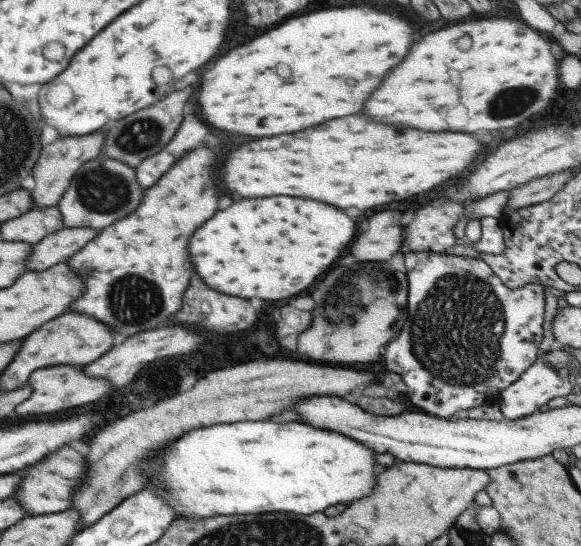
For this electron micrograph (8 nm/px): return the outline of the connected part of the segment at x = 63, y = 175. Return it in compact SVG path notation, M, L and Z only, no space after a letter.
M95 131L87 136L75 136L75 138L59 138L53 144L45 146L41 150L39 162L31 169L31 176L35 179L35 188L31 190L33 210L35 208L47 208L58 206L63 193L70 185L73 175L83 166L83 163L97 158L103 146L103 136Z

